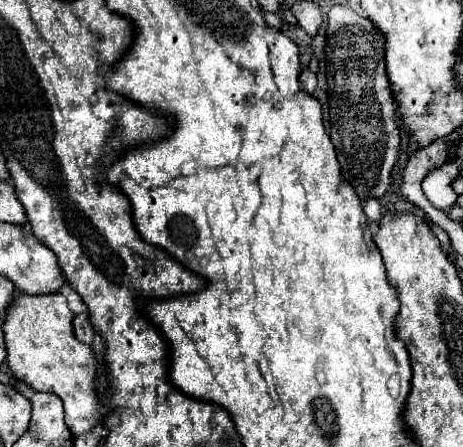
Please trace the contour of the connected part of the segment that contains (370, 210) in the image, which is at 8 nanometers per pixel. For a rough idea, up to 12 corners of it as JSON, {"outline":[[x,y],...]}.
{"outline":[[365,200],[365,214],[373,226],[383,216],[379,200]]}

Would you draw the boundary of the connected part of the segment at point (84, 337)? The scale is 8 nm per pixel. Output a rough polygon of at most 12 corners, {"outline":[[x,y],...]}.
{"outline":[[87,314],[73,320],[77,340],[91,344],[95,330]]}

